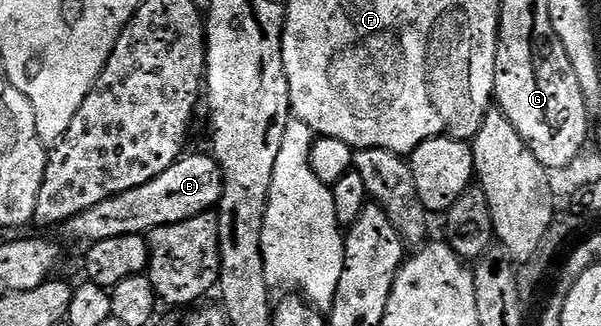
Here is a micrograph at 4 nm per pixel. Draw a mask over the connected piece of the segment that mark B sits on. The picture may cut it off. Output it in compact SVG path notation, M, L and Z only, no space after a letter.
M204 153L181 156L169 169L162 171L162 175L150 179L150 183L142 183L142 187L134 187L134 191L122 191L122 195L114 195L98 203L98 207L90 207L90 211L71 217L64 222L63 232L83 243L114 239L118 235L147 235L154 228L182 223L194 219L194 215L215 210L224 190L224 176L216 158Z

